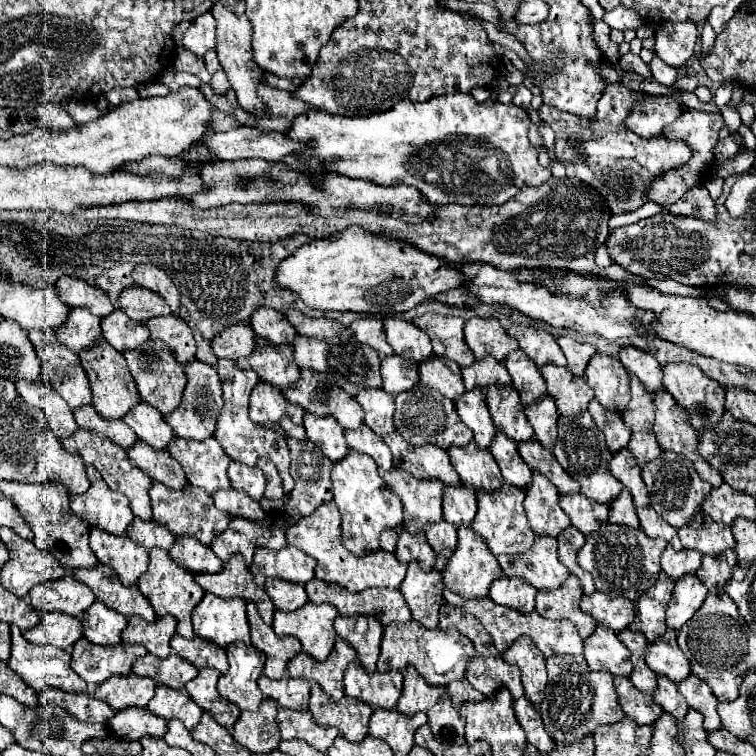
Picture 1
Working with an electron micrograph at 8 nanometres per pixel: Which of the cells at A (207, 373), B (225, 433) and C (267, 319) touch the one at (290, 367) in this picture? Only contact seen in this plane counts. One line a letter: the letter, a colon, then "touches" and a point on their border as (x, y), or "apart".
A: apart
B: touches (247, 369)
C: touches (276, 344)

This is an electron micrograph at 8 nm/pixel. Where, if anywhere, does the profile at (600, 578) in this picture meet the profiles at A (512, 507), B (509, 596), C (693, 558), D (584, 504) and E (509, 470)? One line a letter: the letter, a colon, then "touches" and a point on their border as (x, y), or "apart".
A: apart
B: apart
C: touches (660, 556)
D: touches (597, 529)
E: apart

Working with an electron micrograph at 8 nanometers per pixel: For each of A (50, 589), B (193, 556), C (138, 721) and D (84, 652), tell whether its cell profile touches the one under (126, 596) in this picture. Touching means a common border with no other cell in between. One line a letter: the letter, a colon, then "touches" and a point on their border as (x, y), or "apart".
A: touches (85, 584)
B: apart
C: apart
D: apart

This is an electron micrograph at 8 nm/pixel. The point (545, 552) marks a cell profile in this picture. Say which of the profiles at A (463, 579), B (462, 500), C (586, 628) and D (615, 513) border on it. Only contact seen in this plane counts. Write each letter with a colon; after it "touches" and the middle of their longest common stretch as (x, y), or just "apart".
A: touches (500, 565)
B: apart
C: touches (557, 587)
D: apart

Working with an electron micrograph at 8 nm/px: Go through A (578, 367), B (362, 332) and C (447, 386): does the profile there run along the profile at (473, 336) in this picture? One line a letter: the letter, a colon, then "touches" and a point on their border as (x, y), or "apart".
A: apart
B: apart
C: apart

